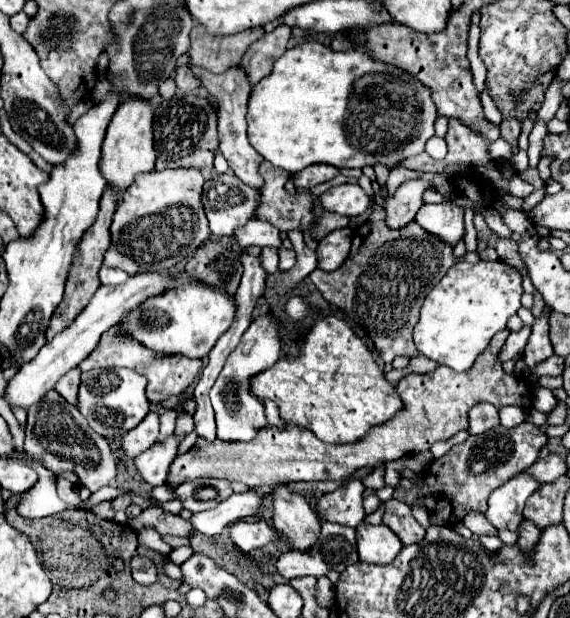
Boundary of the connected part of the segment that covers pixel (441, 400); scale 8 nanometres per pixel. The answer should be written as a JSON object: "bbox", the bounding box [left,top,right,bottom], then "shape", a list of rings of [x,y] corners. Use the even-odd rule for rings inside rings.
{"bbox":[169,329,533,487],"shape":[[[509,329],[499,331],[487,351],[479,355],[475,367],[465,373],[451,371],[449,367],[439,365],[433,373],[425,375],[405,375],[397,391],[403,399],[403,411],[399,411],[385,425],[373,427],[367,437],[353,445],[331,445],[319,441],[311,431],[299,429],[295,425],[287,425],[285,429],[269,427],[261,431],[251,443],[203,443],[197,441],[197,447],[179,455],[169,471],[169,481],[173,487],[187,479],[213,477],[213,479],[229,479],[241,481],[247,487],[257,485],[277,485],[289,481],[339,481],[351,477],[361,467],[377,467],[385,461],[401,459],[407,453],[427,451],[437,441],[447,441],[455,433],[467,429],[467,413],[473,405],[487,401],[497,409],[505,405],[517,405],[521,409],[529,409],[533,403],[531,383],[523,375],[507,375],[499,363],[499,351],[505,345]]]}

